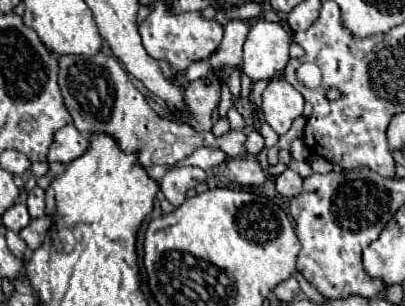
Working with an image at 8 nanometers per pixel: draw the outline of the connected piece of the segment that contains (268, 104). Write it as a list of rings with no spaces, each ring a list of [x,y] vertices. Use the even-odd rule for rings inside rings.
[[[274,79],[262,93],[262,109],[266,123],[270,123],[278,135],[284,135],[294,119],[302,115],[304,97],[288,81]]]

